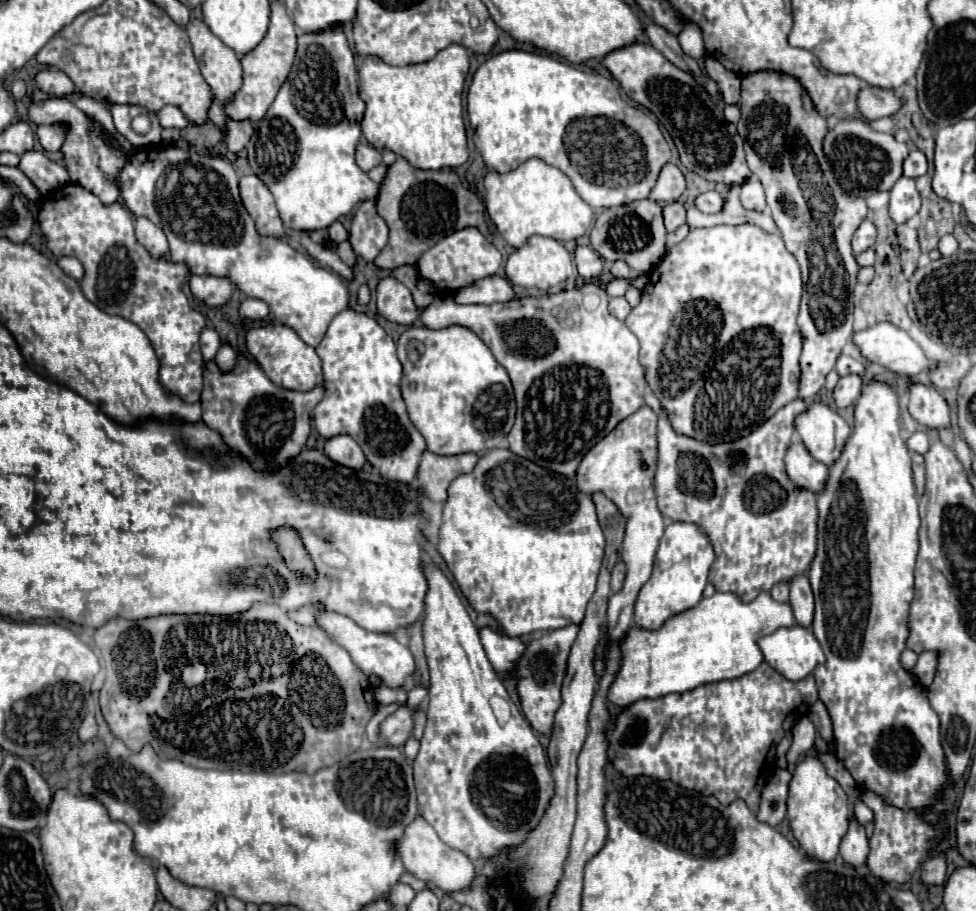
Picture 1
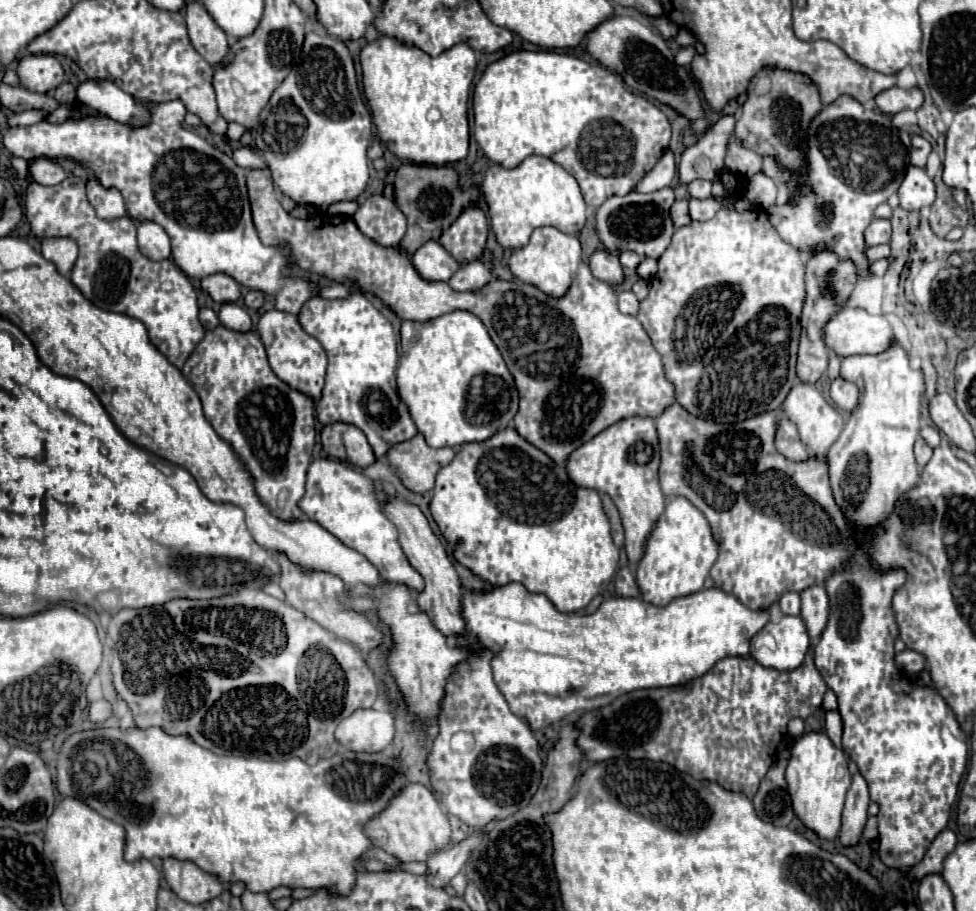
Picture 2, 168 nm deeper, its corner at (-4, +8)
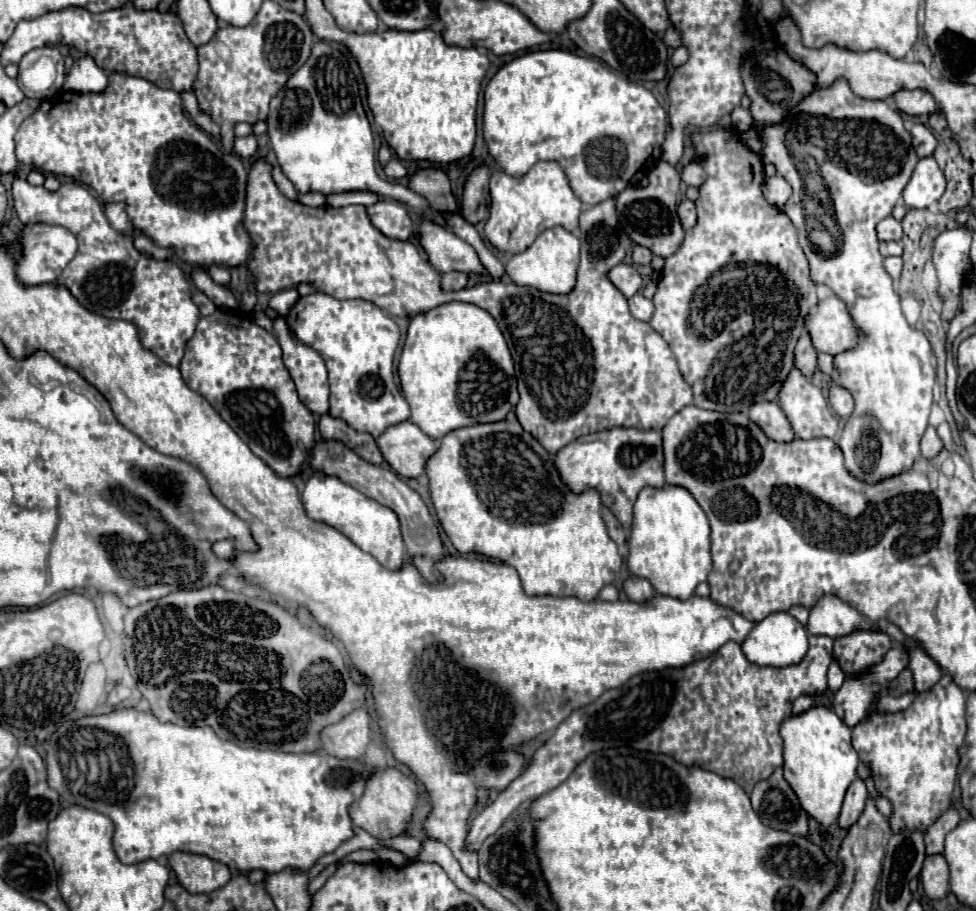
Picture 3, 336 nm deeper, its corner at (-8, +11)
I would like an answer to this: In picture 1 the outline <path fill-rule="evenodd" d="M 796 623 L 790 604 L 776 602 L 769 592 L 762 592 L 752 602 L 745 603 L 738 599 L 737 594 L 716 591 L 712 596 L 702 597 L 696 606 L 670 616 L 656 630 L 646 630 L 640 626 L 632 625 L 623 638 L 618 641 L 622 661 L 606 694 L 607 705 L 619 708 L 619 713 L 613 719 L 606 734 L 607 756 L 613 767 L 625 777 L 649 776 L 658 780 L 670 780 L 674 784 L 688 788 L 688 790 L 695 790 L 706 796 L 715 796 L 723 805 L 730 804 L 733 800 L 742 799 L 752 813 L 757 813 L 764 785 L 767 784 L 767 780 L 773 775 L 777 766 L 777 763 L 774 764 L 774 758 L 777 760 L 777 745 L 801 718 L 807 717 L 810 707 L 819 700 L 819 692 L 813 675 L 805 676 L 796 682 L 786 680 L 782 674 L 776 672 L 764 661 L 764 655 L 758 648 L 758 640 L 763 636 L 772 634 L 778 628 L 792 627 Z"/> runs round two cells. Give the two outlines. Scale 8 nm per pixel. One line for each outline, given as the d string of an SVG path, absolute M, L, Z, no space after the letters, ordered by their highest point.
M716 591L712 596L702 597L696 606L670 616L656 630L632 625L618 641L622 661L608 687L607 705L621 710L637 700L683 694L704 684L744 676L764 661L758 640L796 623L790 604L776 602L769 592L745 603L737 594Z
M766 661L737 678L729 678L704 684L683 694L667 694L660 698L641 699L619 710L607 731L607 756L611 764L625 777L649 776L658 780L670 780L688 790L715 796L723 805L742 799L752 813L757 813L764 785L777 763L777 745L784 735L819 700L819 692L813 675L802 680L786 680Z

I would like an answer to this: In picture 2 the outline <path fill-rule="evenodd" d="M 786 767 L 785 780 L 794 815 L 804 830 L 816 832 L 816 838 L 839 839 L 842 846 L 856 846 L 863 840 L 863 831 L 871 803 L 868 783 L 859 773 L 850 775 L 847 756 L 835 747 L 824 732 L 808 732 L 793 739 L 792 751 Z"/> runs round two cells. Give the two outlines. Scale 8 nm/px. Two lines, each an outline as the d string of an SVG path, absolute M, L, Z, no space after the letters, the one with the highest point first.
M810 731L793 739L787 762L785 780L795 817L801 821L804 830L810 828L816 832L816 838L828 841L837 839L846 793L852 781L845 752L832 744L826 733Z
M859 773L852 776L852 781L846 793L842 812L839 842L842 846L856 846L863 840L863 831L869 815L868 807L871 803L868 783Z

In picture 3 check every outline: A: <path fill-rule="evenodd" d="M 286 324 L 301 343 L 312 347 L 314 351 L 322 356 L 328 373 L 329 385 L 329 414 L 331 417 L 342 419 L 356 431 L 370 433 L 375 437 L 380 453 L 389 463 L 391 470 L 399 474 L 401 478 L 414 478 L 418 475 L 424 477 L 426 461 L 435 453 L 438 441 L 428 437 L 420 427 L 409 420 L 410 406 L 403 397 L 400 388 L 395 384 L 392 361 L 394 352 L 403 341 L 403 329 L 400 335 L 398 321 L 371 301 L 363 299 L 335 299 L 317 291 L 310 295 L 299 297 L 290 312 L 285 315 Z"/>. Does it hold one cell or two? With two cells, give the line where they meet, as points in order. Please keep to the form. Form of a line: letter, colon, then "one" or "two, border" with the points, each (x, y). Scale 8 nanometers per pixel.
A: two, border (408, 420), (402, 420), (388, 426), (375, 437)

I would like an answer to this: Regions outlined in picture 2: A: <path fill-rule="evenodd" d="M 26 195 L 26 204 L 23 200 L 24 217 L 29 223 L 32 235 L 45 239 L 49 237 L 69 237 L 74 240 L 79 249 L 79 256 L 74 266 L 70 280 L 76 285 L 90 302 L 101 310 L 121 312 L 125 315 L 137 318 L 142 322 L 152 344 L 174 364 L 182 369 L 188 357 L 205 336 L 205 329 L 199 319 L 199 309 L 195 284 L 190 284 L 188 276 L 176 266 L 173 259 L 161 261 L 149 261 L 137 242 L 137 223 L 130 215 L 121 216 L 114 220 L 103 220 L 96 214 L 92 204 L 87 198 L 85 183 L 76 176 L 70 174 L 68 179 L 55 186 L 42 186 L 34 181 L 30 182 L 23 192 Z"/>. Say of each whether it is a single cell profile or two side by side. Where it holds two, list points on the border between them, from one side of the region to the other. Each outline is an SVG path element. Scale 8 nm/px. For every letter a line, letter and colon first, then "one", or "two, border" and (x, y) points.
A: one

